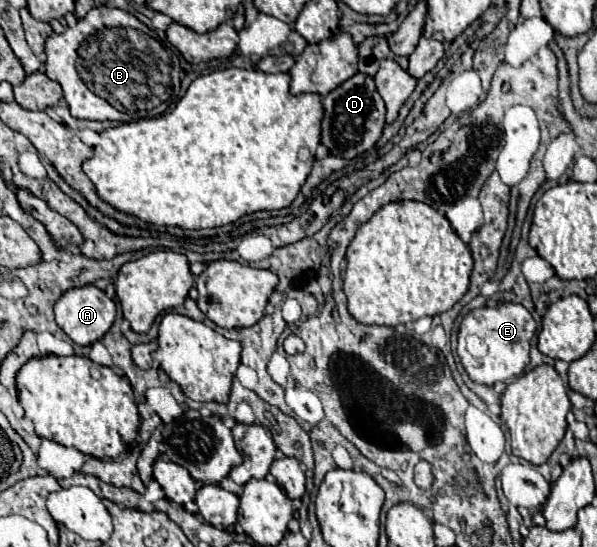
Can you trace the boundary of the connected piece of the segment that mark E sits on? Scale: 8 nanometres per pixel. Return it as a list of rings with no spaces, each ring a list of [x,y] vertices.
[[[498,303],[496,307],[474,309],[464,317],[464,321],[460,325],[460,333],[458,333],[460,363],[464,365],[470,379],[476,383],[482,383],[482,385],[494,385],[496,381],[514,379],[514,377],[522,375],[526,365],[530,363],[530,341],[532,341],[534,333],[536,333],[536,321],[526,311],[526,307],[522,307],[518,303]]]

